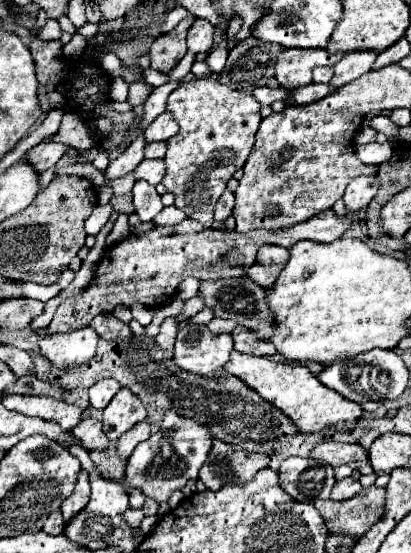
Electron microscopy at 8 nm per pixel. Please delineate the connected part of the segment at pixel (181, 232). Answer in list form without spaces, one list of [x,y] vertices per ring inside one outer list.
[[[332,209],[318,213],[316,217],[310,217],[300,225],[288,229],[276,229],[276,231],[258,229],[250,233],[238,233],[238,231],[204,229],[204,227],[196,231],[196,221],[192,219],[186,219],[172,227],[154,227],[144,237],[126,237],[122,243],[106,249],[102,261],[98,263],[98,273],[94,275],[92,283],[84,289],[80,297],[74,297],[74,301],[64,301],[56,309],[46,335],[72,333],[76,329],[82,329],[90,325],[90,321],[96,315],[112,313],[118,305],[132,307],[140,303],[146,307],[158,307],[176,293],[178,283],[188,275],[194,275],[196,279],[242,277],[246,275],[246,269],[254,263],[258,247],[266,243],[280,245],[280,247],[292,247],[296,241],[302,239],[332,243],[340,239],[342,233],[346,233],[350,227],[352,227],[350,215],[338,217]]]

